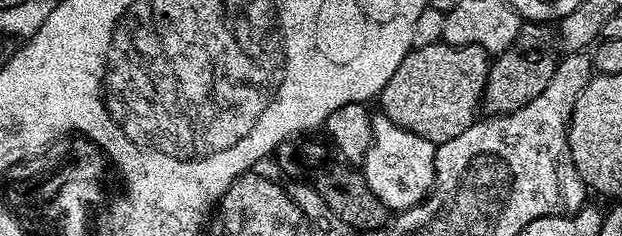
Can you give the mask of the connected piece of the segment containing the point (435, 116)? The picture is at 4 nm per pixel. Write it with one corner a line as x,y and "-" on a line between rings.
441,42
413,48
380,92
379,111
402,130
413,132
435,146
445,144
450,138
458,138
477,119
476,108
478,112
482,104
489,67
489,53
473,44
456,48

